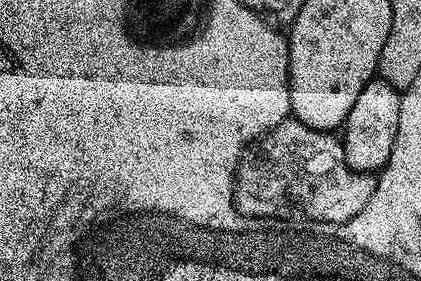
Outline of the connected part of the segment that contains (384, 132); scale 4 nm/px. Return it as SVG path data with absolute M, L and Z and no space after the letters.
M381 77L371 79L368 85L364 85L364 89L360 89L360 97L356 97L352 113L348 113L344 130L340 135L344 155L351 171L378 173L385 168L399 138L401 100L399 89Z

